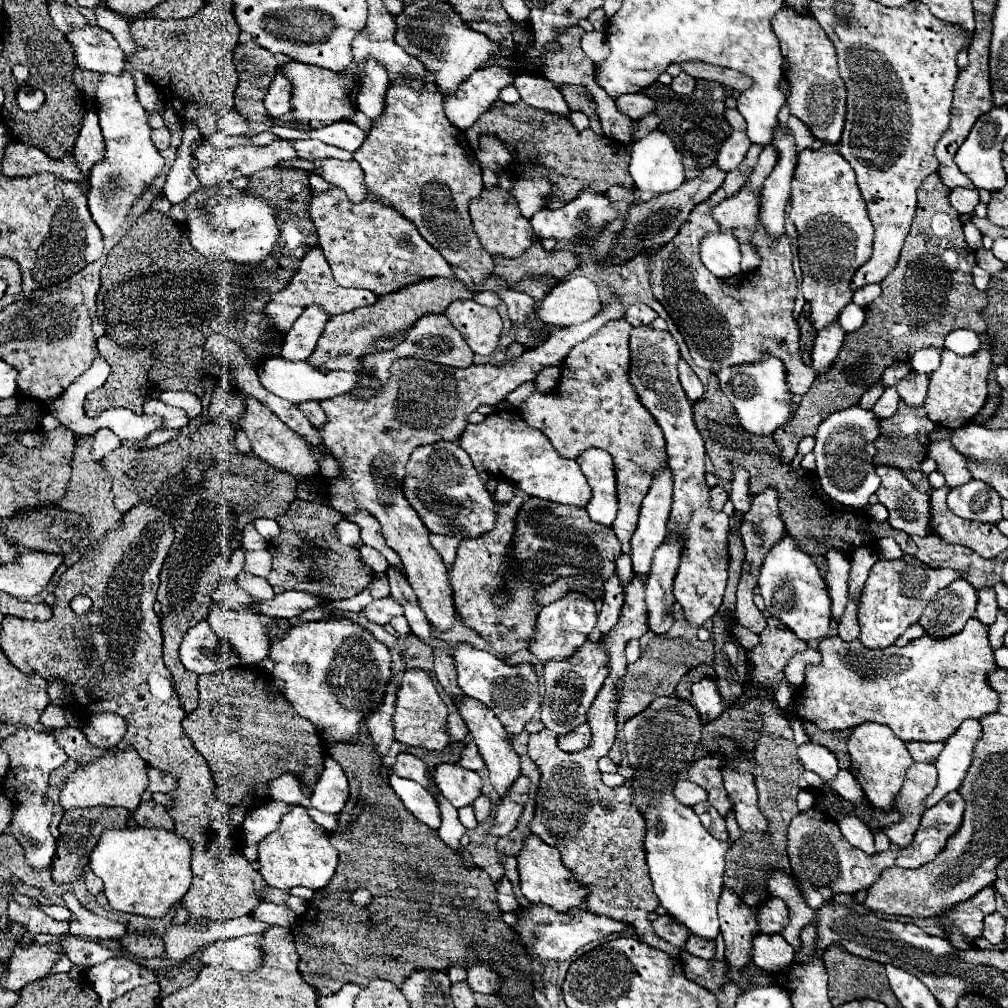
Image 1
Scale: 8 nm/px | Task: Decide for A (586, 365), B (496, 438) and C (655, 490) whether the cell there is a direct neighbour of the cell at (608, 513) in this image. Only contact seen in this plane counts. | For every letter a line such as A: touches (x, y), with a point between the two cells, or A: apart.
A: touches (614, 475)
B: touches (582, 473)
C: apart

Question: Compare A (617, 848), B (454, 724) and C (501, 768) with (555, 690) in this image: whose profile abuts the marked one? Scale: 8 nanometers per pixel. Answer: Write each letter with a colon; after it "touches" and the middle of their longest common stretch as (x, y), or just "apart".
A: touches (603, 682)
B: apart
C: apart

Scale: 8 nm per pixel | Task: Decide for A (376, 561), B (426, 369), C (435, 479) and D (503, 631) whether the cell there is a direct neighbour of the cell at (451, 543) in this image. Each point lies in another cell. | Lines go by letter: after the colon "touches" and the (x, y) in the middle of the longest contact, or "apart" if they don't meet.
A: apart
B: touches (437, 550)
C: touches (448, 533)
D: touches (455, 553)

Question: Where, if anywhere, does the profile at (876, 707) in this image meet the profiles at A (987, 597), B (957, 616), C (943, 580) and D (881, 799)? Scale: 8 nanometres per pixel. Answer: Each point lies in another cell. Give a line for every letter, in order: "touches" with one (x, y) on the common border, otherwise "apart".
A: touches (980, 621)
B: touches (951, 634)
C: touches (873, 648)
D: touches (883, 725)

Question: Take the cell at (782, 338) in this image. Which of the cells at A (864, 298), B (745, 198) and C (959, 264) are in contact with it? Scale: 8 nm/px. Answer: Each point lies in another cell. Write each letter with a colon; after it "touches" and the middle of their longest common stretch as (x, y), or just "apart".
A: apart
B: touches (732, 194)
C: touches (810, 385)

